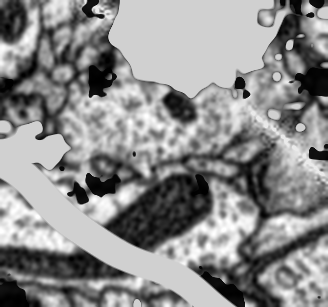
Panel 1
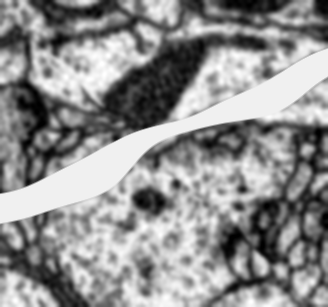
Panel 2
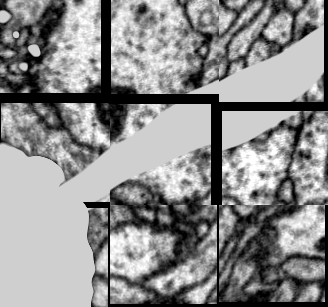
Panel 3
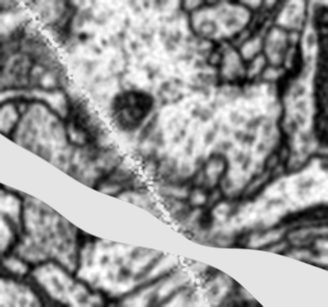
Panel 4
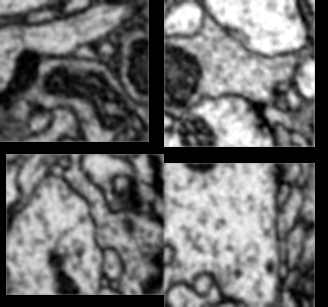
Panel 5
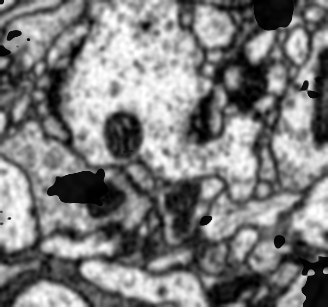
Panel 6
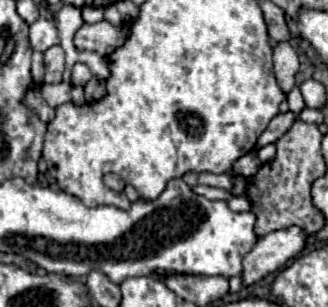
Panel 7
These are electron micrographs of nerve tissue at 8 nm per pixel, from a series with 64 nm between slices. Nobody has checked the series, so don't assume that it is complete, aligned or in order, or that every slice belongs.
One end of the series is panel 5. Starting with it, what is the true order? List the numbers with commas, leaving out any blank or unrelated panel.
5, 6, 3, 4, 7, 1, 2

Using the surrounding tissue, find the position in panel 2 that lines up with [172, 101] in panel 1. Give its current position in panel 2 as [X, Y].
[151, 203]

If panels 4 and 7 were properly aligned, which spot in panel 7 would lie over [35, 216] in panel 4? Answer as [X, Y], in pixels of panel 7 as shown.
[290, 195]

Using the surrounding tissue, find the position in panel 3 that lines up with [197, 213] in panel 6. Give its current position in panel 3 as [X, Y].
[204, 223]

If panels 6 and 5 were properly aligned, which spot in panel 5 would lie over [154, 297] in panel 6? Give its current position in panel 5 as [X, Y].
[79, 16]

